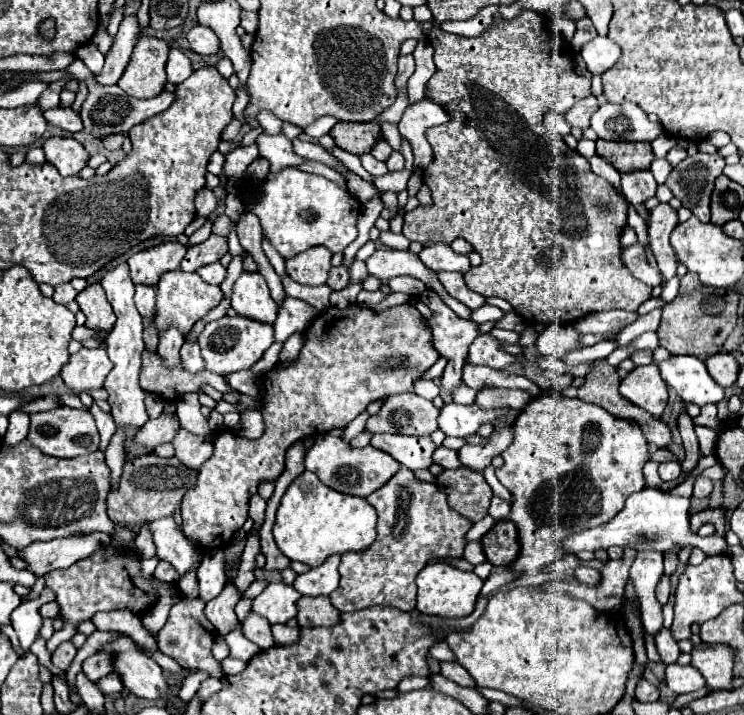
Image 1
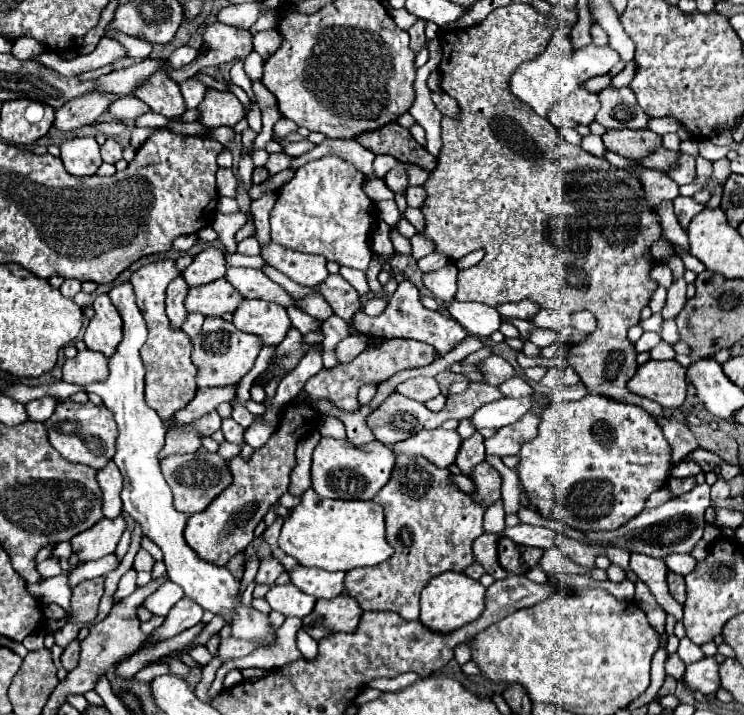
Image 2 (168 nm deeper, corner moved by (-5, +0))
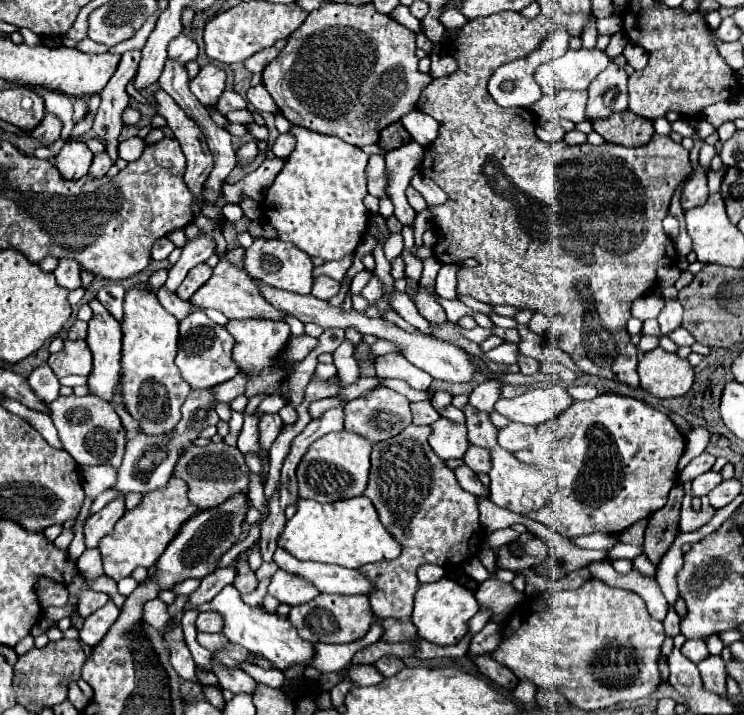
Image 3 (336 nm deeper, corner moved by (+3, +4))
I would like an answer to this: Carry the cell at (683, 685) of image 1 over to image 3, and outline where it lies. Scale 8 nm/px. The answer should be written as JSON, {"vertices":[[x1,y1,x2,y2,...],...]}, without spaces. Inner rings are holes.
{"vertices":[[709,656,703,662,697,664,699,672,703,674,703,686,707,686,707,690,715,690,717,694,727,694,727,670,725,670,725,662,721,660,721,656]]}

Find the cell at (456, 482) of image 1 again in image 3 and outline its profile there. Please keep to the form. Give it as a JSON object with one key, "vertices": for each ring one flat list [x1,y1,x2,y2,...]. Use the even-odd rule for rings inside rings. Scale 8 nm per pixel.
{"vertices":[[469,446,469,450,465,452,463,460,465,460,465,464,467,464,475,474,481,474,481,472,489,472,489,470,491,470,491,454,489,454,487,448]]}

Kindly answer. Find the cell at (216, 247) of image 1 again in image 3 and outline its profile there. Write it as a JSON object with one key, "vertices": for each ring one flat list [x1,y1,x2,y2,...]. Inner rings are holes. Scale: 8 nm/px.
{"vertices":[[207,264,195,266,195,270,191,270,187,278,181,282,181,286,177,288,177,296,181,300,189,300,209,280,209,276,211,276,211,268]]}

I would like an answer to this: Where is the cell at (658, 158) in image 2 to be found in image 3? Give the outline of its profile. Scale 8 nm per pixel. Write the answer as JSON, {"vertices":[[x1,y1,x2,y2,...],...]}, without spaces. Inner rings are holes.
{"vertices":[[519,12,475,18,447,44,451,56,459,62,459,70,453,76,433,78,421,92,417,110,439,122,439,138,431,144,433,150,427,148,421,174,449,194,449,202,431,208,439,238,433,256,439,262,475,258,479,262,475,268,461,268,457,272,459,294,517,310,531,308,547,318,561,316,581,330,577,338,571,338,571,348,561,350,565,350,585,374,621,380,637,388,639,352,631,344,625,326,631,316,631,302,655,288,657,268,671,266,679,258,661,222,669,212,673,192,693,172,689,150,661,134,655,134,651,142,641,148,623,148,607,142,601,146,591,146,589,142,579,146,565,142,547,144,535,136,531,116,525,120,517,108,503,110,495,106,487,94,491,74,505,62,535,52,553,28,555,24,543,14,531,20]]}

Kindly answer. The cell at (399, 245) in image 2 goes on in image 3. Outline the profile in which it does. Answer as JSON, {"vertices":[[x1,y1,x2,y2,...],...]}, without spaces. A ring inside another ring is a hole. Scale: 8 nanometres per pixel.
{"vertices":[[403,252,401,256,403,256,405,266,407,266,407,268,405,268,405,276,411,278,411,280,415,280,415,282,419,282,421,272,423,272,423,262,421,262,419,258,415,258,413,254,409,254,409,252]]}

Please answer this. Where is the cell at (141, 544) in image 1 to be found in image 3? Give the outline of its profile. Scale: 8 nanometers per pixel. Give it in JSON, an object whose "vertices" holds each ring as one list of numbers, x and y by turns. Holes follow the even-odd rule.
{"vertices":[[159,598,155,600,149,600,143,608,143,616,145,616,145,622,149,626,153,626,155,630,163,630,163,624,167,624,171,620,171,614,167,612,167,604,161,602]]}

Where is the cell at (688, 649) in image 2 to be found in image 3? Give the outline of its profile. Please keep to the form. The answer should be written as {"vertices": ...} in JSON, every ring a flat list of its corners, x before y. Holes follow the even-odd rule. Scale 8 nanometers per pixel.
{"vertices":[[687,640,681,648,681,652,695,664,699,664,701,660,705,660,709,656,709,650,705,646,705,640]]}

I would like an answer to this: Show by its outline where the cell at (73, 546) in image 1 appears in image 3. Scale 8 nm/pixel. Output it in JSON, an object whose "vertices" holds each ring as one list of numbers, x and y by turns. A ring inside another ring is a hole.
{"vertices":[[115,498,103,510,93,514,85,524,87,548,95,548,99,544,99,538,103,538,103,534,109,534,113,530,115,522,123,514,125,514,125,498]]}

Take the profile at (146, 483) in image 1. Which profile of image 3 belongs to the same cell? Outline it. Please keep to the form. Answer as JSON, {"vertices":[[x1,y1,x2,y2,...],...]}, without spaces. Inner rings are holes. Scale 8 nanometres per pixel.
{"vertices":[[225,442,207,444,207,446,191,446,175,464,175,476,183,478,189,484,189,500,199,506,201,510,209,510,213,506,223,504,235,494,249,492,249,476,251,470,245,464,245,456,237,450,227,446]]}

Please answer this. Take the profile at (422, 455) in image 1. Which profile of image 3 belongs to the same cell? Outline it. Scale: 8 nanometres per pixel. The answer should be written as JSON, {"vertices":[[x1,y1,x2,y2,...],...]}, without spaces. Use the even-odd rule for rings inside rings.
{"vertices":[[439,418,433,424,433,434,429,438,433,452,441,458,441,460,449,460,449,458,463,458,463,454,469,448,469,440,467,440,467,428,465,424,459,422,451,422,447,418]]}

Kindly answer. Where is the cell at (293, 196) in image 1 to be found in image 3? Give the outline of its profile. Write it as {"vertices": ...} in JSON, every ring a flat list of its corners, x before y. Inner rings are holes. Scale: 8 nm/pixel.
{"vertices":[[291,124,289,134,295,138,295,150,269,188,263,212,279,232,279,240,291,242,309,256,341,260,357,248,369,224,369,212,363,204,369,154,335,136,323,136,303,126]]}

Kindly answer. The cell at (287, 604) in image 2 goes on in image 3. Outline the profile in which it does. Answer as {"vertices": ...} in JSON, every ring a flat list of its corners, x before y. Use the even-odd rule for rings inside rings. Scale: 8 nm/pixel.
{"vertices":[[277,570,271,576,269,594,273,594,279,602,297,606,297,604,305,604,305,602,313,600,319,594,319,590,303,576,287,574,285,570]]}

